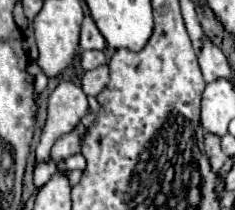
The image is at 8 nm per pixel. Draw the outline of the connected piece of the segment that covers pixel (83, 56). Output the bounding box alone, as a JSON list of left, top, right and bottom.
[80,51,106,71]

